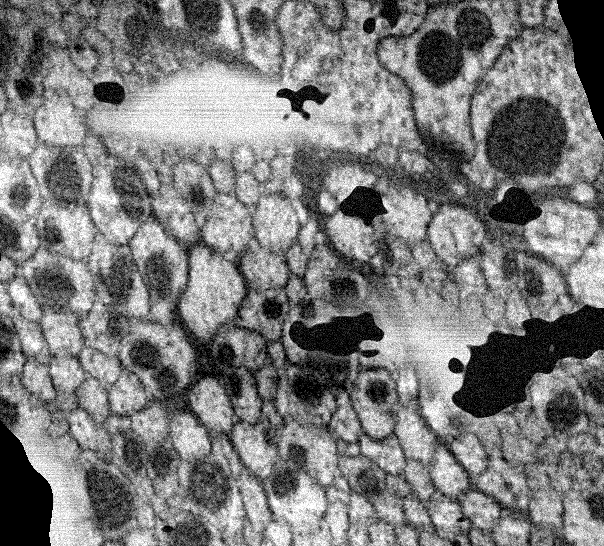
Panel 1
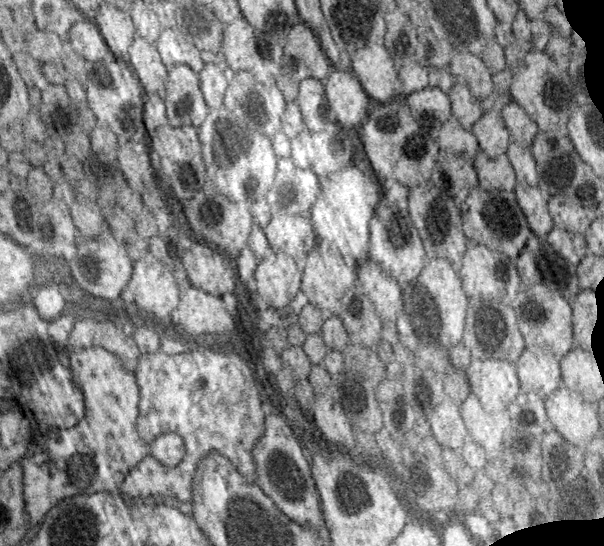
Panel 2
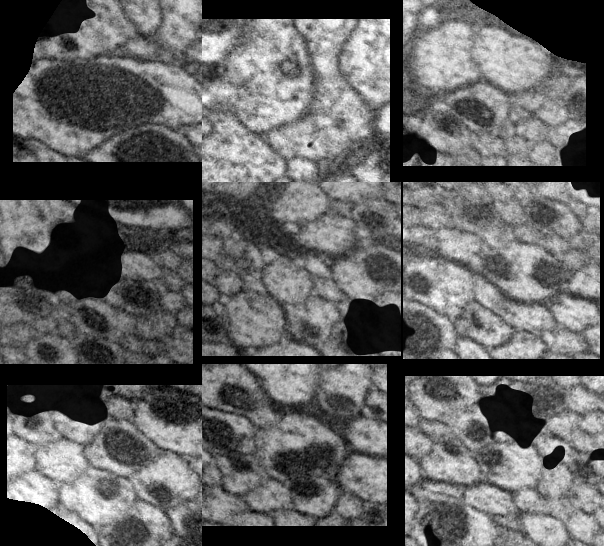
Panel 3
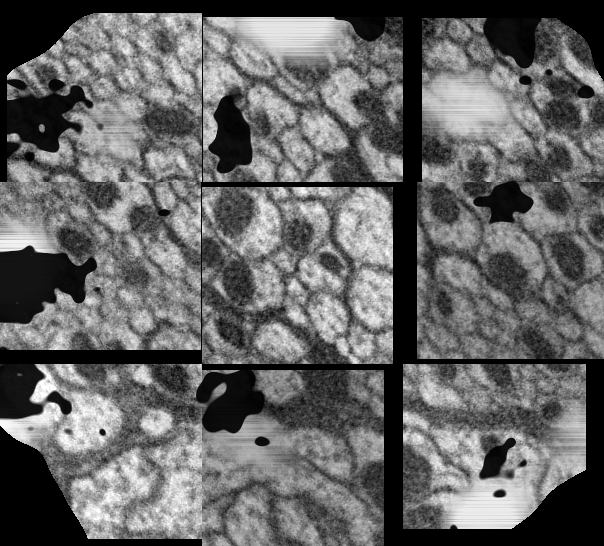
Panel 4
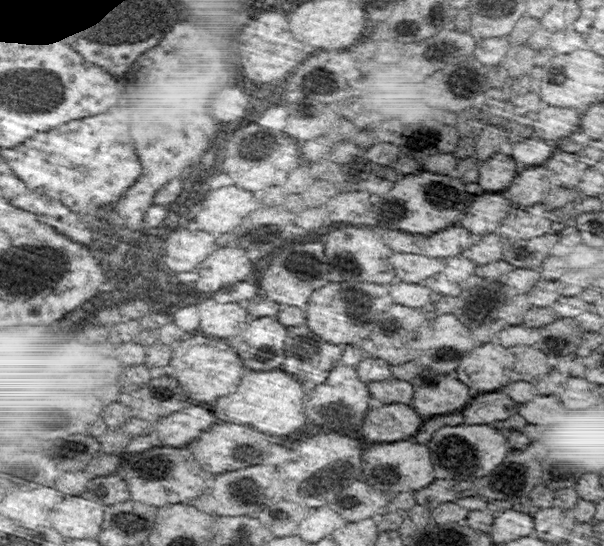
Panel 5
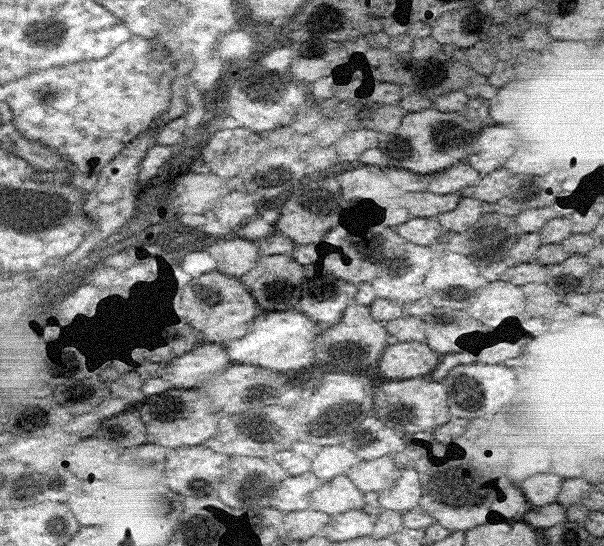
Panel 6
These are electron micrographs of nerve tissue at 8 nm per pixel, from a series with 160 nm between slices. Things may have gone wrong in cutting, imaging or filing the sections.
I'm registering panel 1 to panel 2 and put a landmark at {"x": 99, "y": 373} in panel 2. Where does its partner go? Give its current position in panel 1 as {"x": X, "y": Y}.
{"x": 455, "y": 125}

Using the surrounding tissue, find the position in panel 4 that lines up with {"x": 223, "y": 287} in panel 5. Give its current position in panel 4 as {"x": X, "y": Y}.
{"x": 298, "y": 333}

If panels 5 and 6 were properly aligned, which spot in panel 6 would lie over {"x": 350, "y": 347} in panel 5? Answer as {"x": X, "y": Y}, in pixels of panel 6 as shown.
{"x": 362, "y": 286}

